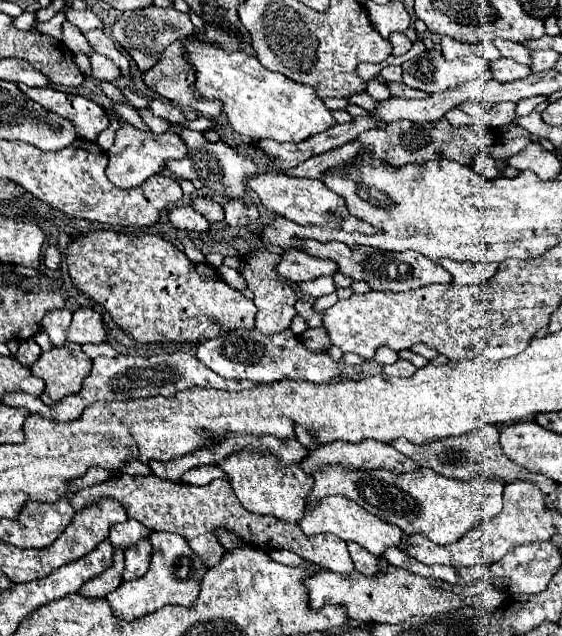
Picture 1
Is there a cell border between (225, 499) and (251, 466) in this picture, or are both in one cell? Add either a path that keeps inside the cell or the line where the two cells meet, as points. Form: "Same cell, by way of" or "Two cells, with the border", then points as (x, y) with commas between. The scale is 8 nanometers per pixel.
Two cells, with the border (230, 481), (241, 506), (245, 510), (257, 514), (276, 516), (279, 520), (298, 524)

